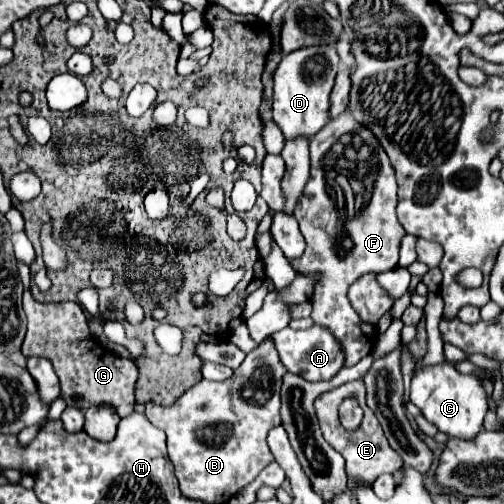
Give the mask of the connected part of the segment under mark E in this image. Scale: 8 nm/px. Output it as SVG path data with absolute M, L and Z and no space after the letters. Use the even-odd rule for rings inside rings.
M363 381L345 383L343 387L337 387L333 391L327 391L323 395L319 395L317 401L315 401L315 409L317 409L317 417L319 417L319 425L321 425L323 437L329 441L329 445L335 451L339 451L345 457L345 461L347 461L347 473L349 475L361 477L363 481L373 483L379 475L383 475L383 473L397 473L403 467L403 459L391 449L391 445L389 445L387 437L383 435L383 429L381 429L375 413L371 413L371 409L365 403L365 385L363 385ZM347 397L355 397L359 401L361 409L365 411L363 423L355 431L343 429L343 425L339 423L339 417L337 417L337 409L343 403L343 399L347 399Z

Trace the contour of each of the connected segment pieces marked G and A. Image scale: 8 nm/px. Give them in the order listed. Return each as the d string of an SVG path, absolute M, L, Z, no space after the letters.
M25 291L23 309L29 321L23 353L25 357L49 357L53 361L67 405L83 411L93 405L113 405L119 417L133 413L133 389L139 377L137 365L133 359L119 357L95 341L79 303L39 303L33 299L31 291Z
M313 325L311 329L305 329L305 331L295 331L291 327L285 327L277 333L273 333L271 339L273 339L273 345L275 345L285 369L295 375L301 375L307 381L331 379L343 367L343 351L341 351L339 341L327 329L323 329L319 325Z

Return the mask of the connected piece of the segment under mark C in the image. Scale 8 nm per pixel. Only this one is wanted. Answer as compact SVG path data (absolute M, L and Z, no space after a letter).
M451 363L425 367L423 371L415 373L411 381L411 403L419 407L421 415L441 433L465 441L475 439L487 413L487 397L481 381L475 375L459 373Z

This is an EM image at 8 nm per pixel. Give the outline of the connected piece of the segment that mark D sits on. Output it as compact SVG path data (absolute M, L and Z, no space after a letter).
M333 45L303 47L281 57L273 73L273 119L285 139L293 139L297 135L313 137L329 123L329 93L335 83L337 67L339 55Z

